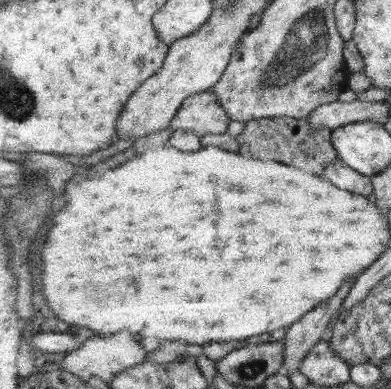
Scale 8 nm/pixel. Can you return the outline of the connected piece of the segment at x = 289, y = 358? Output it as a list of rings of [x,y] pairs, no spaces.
[[[352,277],[352,281],[348,281],[344,287],[340,287],[340,291],[332,299],[323,301],[318,305],[318,309],[311,309],[302,319],[287,328],[286,335],[282,339],[284,343],[284,373],[301,369],[303,358],[322,340],[322,333],[324,333],[327,323],[330,323],[338,315],[343,300],[355,281],[356,277]]]

